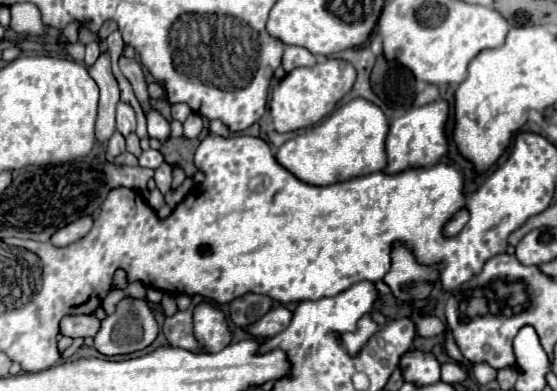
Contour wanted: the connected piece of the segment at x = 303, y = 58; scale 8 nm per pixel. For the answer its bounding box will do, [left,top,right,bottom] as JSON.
[283,45,317,73]

